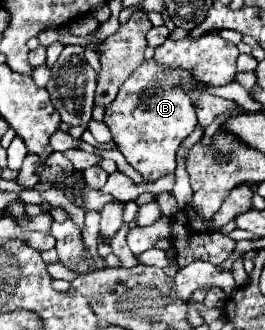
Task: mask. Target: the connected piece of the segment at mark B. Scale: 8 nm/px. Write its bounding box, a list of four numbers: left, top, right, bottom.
[104,58,208,182]

